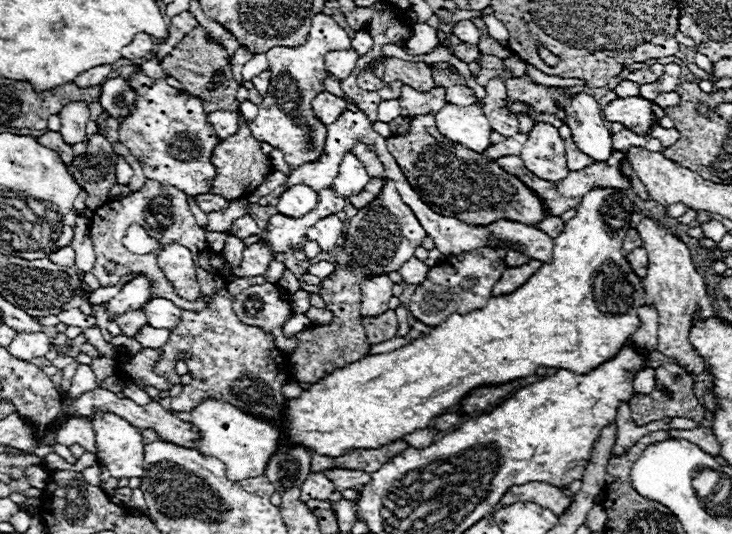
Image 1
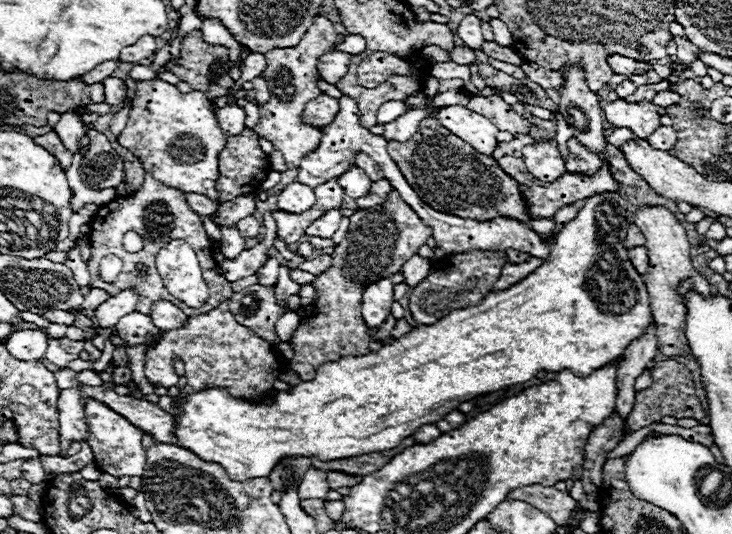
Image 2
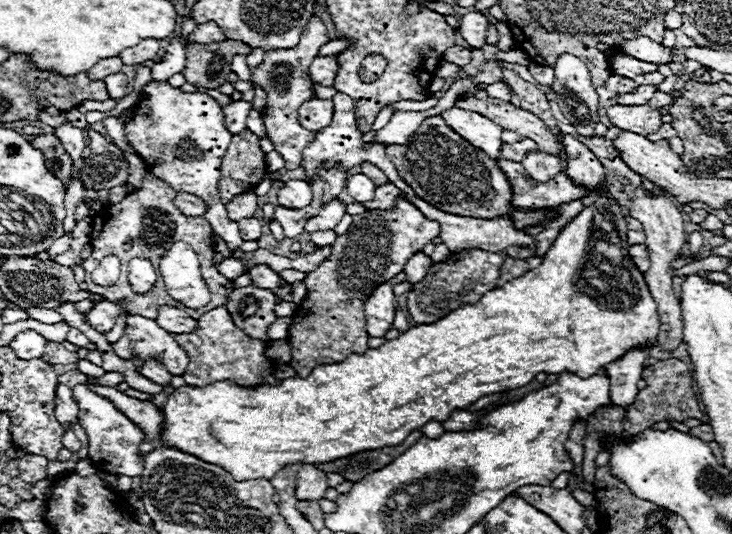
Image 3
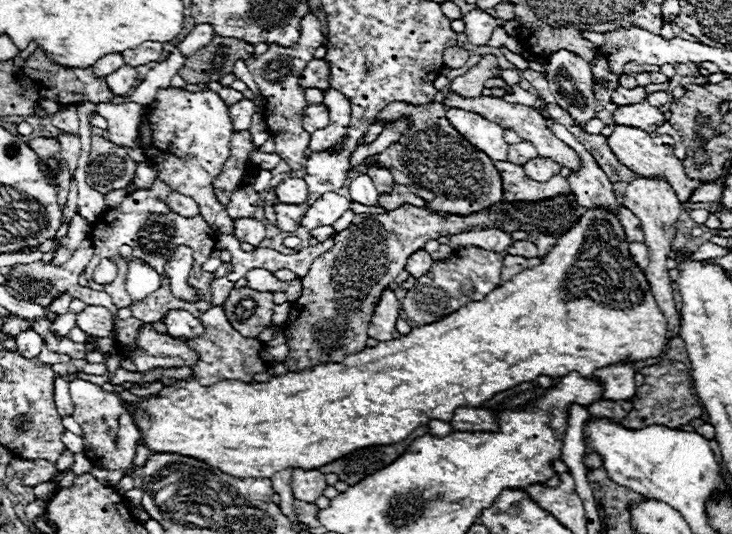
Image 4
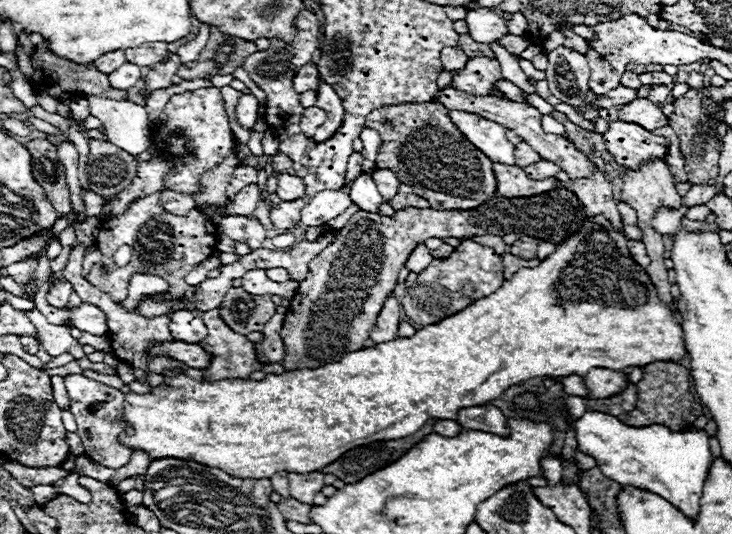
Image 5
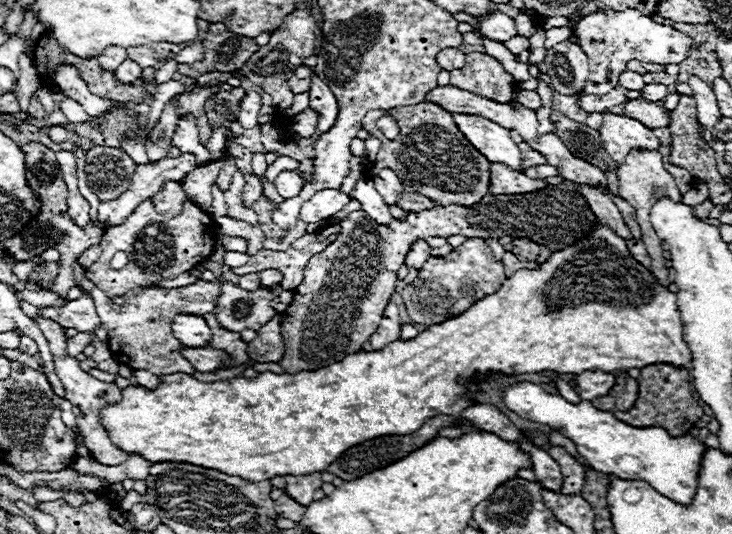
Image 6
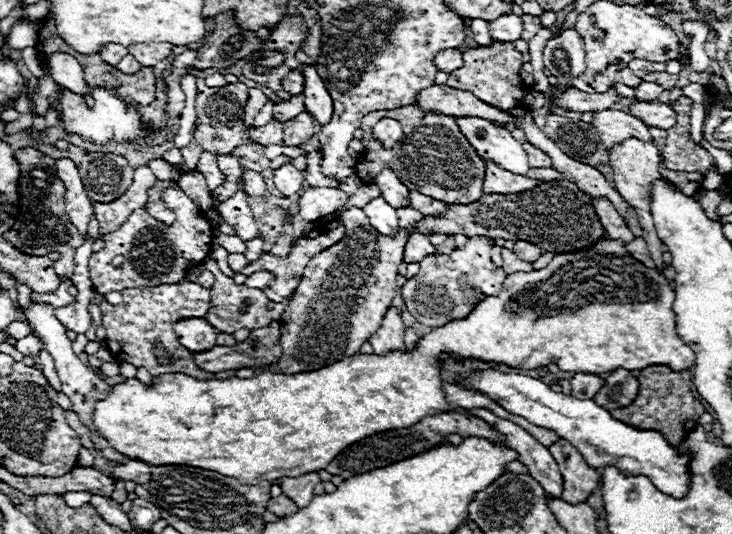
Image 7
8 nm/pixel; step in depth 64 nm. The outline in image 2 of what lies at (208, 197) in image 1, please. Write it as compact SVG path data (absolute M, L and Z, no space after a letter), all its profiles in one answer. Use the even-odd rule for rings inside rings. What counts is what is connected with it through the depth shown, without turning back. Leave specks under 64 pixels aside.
M186 196L186 204L200 216L210 216L216 210L216 204L210 202L206 196Z

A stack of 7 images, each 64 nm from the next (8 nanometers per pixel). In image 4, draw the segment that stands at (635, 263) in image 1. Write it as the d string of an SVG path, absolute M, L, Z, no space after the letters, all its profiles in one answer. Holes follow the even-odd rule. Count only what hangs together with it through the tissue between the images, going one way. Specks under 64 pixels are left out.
M630 242L630 254L632 254L632 260L644 270L650 260L648 260L648 248L642 244L642 242Z

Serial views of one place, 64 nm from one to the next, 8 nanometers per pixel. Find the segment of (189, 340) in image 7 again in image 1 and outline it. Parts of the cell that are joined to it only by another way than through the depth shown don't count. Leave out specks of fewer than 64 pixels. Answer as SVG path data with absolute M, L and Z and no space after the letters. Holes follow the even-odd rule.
M154 298L144 306L146 316L150 318L150 326L154 328L174 328L182 320L182 310L164 298Z

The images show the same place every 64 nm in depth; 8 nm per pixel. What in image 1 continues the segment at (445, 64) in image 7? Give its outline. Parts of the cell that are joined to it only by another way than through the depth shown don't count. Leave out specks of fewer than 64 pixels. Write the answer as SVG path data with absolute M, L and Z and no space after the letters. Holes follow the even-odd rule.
M460 44L460 46L454 48L454 56L456 56L458 60L470 64L470 62L474 62L474 60L480 56L480 50L474 48L474 46L470 46L470 44Z

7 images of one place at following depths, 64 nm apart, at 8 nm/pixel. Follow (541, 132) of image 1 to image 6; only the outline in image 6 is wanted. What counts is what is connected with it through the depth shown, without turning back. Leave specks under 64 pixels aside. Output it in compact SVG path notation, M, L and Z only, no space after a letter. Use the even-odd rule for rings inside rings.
M542 164L542 166L532 166L532 168L526 168L526 176L530 178L540 178L540 180L546 180L546 178L552 178L552 176L558 176L560 172L550 166L550 164Z

